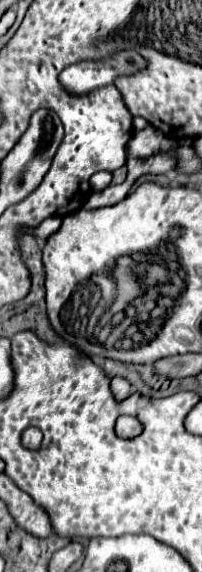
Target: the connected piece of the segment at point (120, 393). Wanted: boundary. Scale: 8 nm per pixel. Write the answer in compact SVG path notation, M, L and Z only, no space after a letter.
M114 376L114 378L112 378L112 382L110 382L110 388L112 388L112 392L114 392L114 396L116 396L118 400L128 398L128 396L130 396L130 392L132 392L130 382L128 382L126 378L122 378L122 376Z

